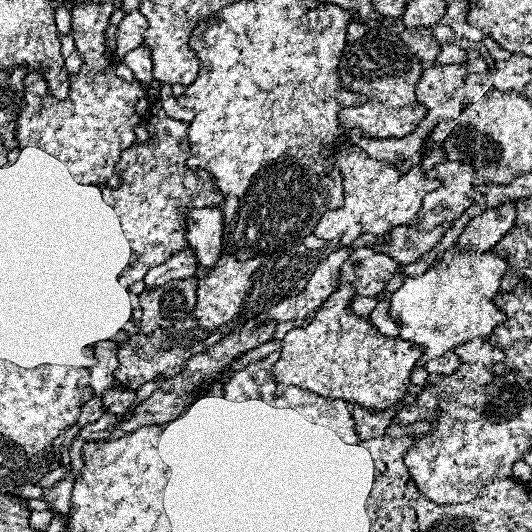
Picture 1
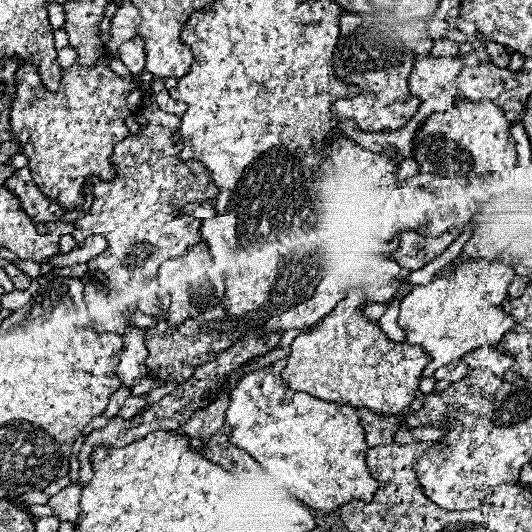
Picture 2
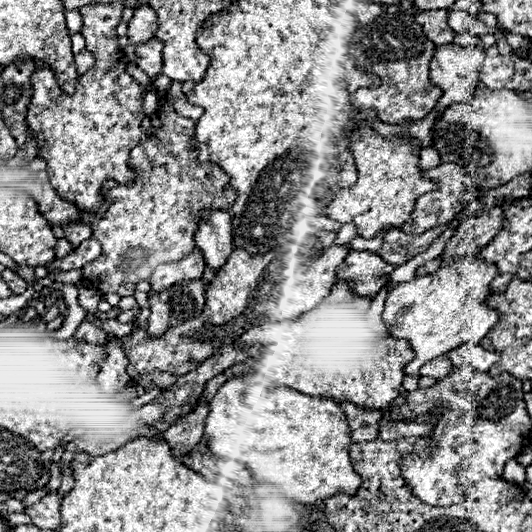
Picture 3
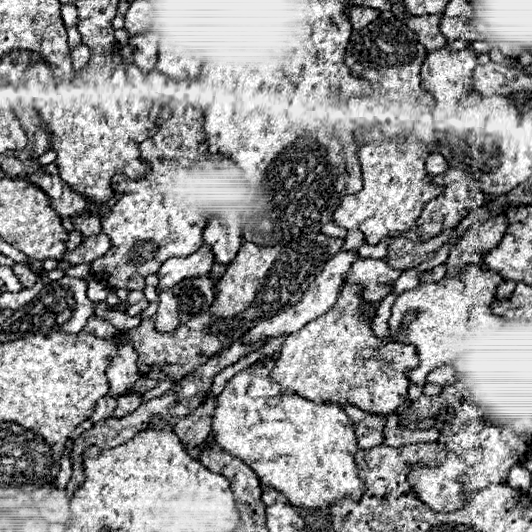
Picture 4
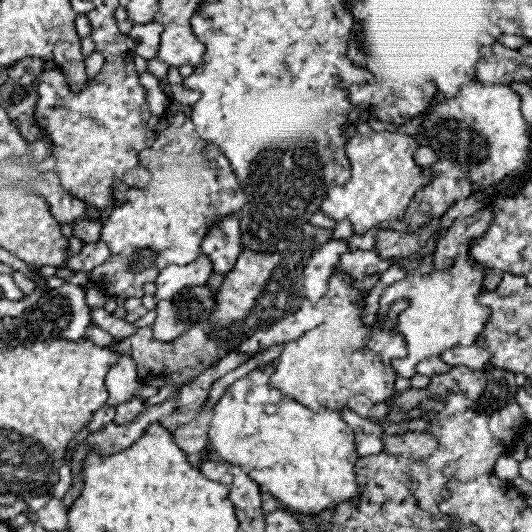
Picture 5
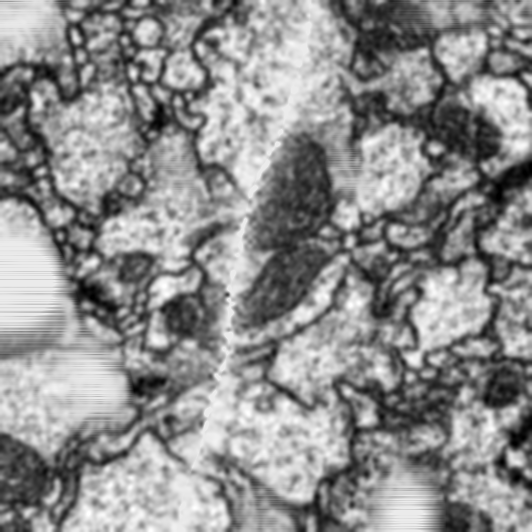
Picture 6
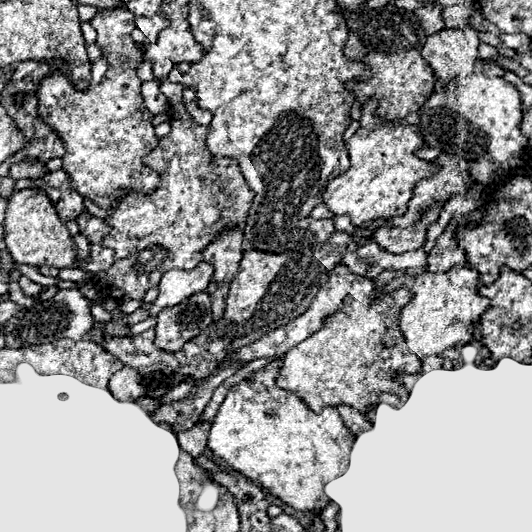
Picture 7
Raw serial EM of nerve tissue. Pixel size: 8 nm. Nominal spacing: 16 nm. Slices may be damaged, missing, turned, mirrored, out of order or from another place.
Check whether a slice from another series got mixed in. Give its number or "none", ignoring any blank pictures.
none

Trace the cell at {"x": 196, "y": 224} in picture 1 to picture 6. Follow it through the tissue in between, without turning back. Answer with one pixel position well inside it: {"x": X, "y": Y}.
{"x": 218, "y": 258}

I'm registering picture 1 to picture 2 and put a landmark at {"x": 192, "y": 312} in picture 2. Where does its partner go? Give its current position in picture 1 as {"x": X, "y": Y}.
{"x": 163, "y": 324}

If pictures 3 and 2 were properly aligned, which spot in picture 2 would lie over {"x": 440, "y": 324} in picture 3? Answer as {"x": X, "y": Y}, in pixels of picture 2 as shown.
{"x": 456, "y": 328}

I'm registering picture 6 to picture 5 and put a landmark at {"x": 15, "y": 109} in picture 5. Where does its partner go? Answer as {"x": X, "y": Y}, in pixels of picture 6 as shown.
{"x": 6, "y": 118}

